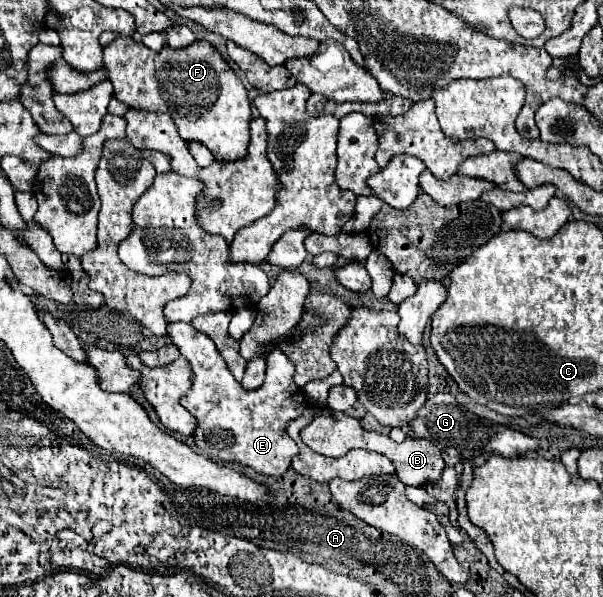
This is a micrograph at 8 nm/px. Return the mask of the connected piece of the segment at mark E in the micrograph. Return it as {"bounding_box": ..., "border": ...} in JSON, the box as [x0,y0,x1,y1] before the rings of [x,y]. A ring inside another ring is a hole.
{"bounding_box":[167,323,304,477],"border":[[[169,323],[167,333],[182,357],[188,359],[194,371],[194,385],[180,403],[196,415],[198,429],[194,433],[200,451],[214,461],[234,461],[252,467],[258,473],[280,477],[288,471],[292,457],[299,452],[294,439],[284,431],[290,419],[304,413],[304,393],[294,383],[294,363],[280,347],[266,353],[266,381],[258,389],[244,389],[230,375],[226,361],[218,353],[208,335],[194,331],[190,323]],[[242,403],[242,407],[240,407]],[[272,419],[272,421],[270,421]],[[246,425],[246,429],[244,429]]]}

